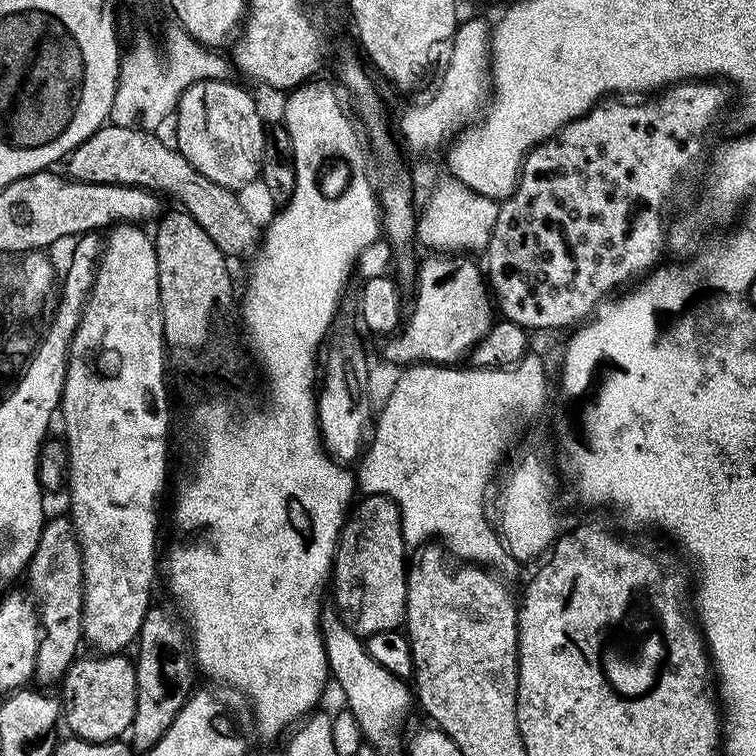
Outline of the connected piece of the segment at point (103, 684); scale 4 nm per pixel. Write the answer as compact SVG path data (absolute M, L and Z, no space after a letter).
M120 654L113 655L105 668L77 662L68 670L62 687L68 691L66 720L75 735L92 744L111 744L129 735L136 713L136 670Z

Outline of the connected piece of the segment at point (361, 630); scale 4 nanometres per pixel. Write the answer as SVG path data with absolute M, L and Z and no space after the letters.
M369 496L364 502L356 516L360 525L356 528L352 557L344 568L344 577L335 581L334 592L336 588L336 604L344 623L357 636L369 638L378 632L399 629L405 623L409 569L404 568L406 545L398 506L384 496Z

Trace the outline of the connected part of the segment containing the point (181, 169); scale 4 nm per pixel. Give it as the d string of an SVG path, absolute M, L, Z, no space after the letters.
M105 124L90 138L69 153L64 167L65 173L73 180L88 184L120 184L142 188L154 194L168 194L181 203L185 211L191 213L202 226L211 241L218 246L221 255L249 255L260 241L260 228L256 226L247 210L238 200L233 189L212 183L205 175L175 147L170 148L153 131L140 127L118 127Z

